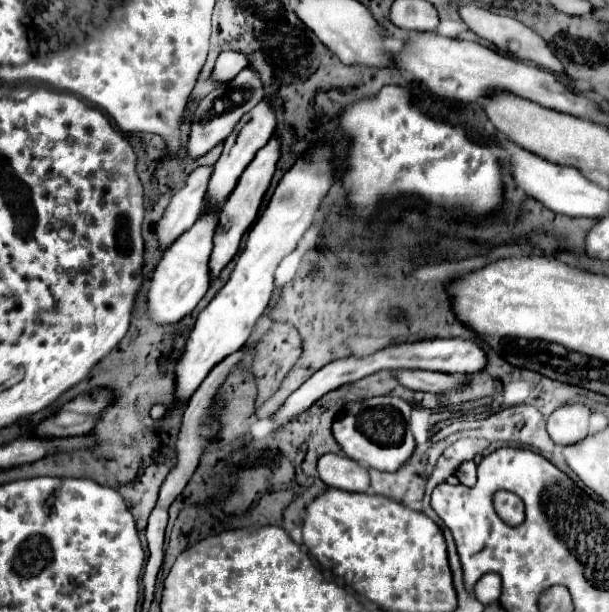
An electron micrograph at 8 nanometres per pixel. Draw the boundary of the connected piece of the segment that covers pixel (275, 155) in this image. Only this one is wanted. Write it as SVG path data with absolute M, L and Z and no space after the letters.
M273 135L271 141L263 149L257 151L255 159L243 171L243 175L239 177L237 187L233 189L233 193L227 197L225 205L221 207L221 211L219 211L219 225L217 225L217 231L215 231L215 237L213 237L213 253L211 253L211 259L209 259L209 277L211 277L211 281L219 279L221 271L227 267L227 263L239 251L239 243L241 243L243 233L251 227L251 223L257 217L261 199L263 199L263 195L265 195L265 191L269 187L269 181L271 181L273 173L275 173L277 159L279 159L279 143L275 143L275 135Z

